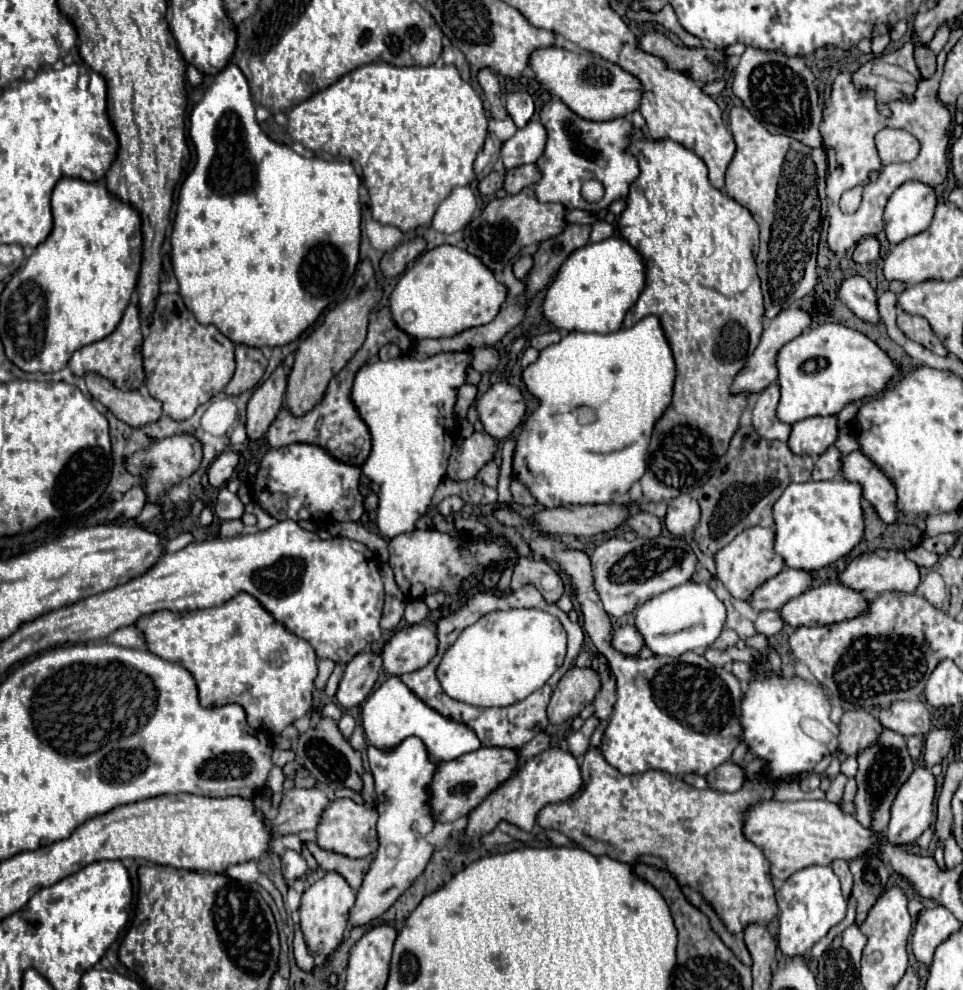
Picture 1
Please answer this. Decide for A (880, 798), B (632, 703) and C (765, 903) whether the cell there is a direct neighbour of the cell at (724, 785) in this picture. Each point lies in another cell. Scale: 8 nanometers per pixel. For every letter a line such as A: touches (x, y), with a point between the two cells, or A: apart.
A: apart
B: touches (716, 767)
C: touches (725, 791)

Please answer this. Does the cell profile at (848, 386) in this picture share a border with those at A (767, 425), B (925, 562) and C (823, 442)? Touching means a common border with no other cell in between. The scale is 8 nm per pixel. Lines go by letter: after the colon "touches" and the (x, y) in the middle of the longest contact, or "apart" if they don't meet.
A: touches (777, 405)
B: apart
C: touches (813, 416)

